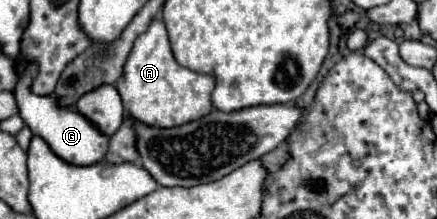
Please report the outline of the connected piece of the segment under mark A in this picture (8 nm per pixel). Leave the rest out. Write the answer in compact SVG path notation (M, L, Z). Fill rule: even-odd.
M153 20L149 30L137 36L125 62L123 76L115 82L115 86L123 98L125 110L137 122L145 122L145 126L173 128L203 118L213 110L211 92L215 88L215 78L211 74L197 74L175 62L165 24L161 20Z

